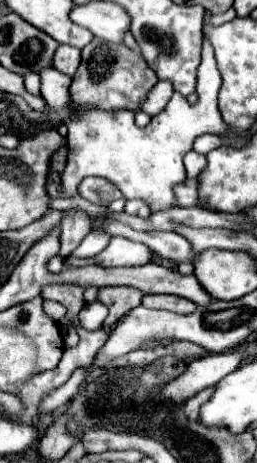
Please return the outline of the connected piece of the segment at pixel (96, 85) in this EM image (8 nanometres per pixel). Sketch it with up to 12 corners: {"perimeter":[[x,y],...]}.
{"perimeter":[[94,38],[72,78],[76,104],[138,110],[158,82],[126,44]]}

